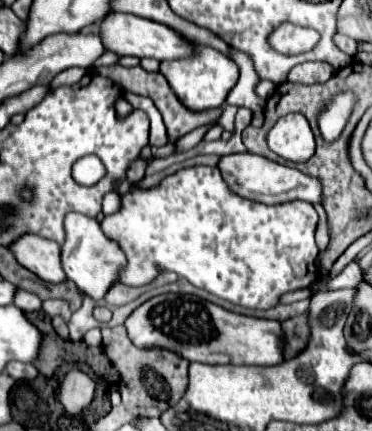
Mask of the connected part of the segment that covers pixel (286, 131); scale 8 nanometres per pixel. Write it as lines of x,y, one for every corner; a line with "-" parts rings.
299,113
281,117
277,125
269,131
267,143
271,151
293,163
307,161
315,153
313,131
307,119

